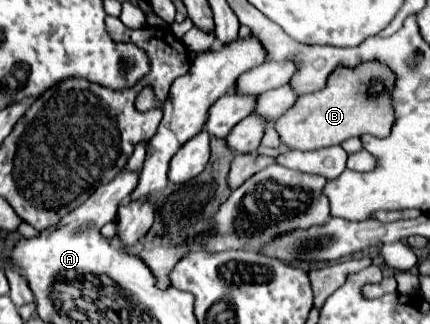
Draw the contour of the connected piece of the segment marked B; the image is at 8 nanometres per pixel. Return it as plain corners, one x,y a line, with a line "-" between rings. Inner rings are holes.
360,64
360,68
336,68
336,72
332,72
332,76
328,78
326,88
322,88
320,92
300,96
294,102
294,106
288,108
274,122
274,130
280,136
280,144
292,150
318,150
318,148
340,144
350,136
362,136
364,132
372,136
388,136
394,116
388,100
388,88
380,80
380,74
392,74
392,72
388,72
388,68
384,68
382,64

